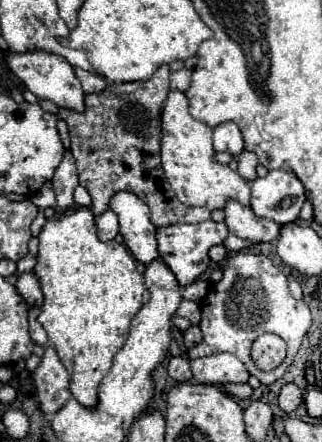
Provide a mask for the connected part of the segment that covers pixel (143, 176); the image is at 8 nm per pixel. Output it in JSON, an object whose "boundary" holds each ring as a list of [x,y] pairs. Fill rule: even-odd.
{"boundary":[[[161,65],[151,79],[147,81],[133,81],[133,83],[113,83],[107,85],[105,91],[85,95],[85,111],[77,113],[73,109],[59,109],[57,117],[63,119],[69,125],[69,135],[71,135],[71,153],[75,157],[75,165],[79,171],[79,183],[89,191],[91,195],[91,213],[99,217],[109,209],[109,201],[115,193],[119,191],[131,191],[135,193],[141,201],[147,203],[151,209],[151,223],[155,227],[167,227],[173,223],[201,223],[211,217],[209,209],[203,207],[193,207],[189,209],[183,205],[175,193],[169,187],[169,181],[165,179],[165,173],[161,169],[161,159],[159,159],[159,139],[161,139],[161,129],[159,129],[159,109],[169,93],[169,65]]]}

